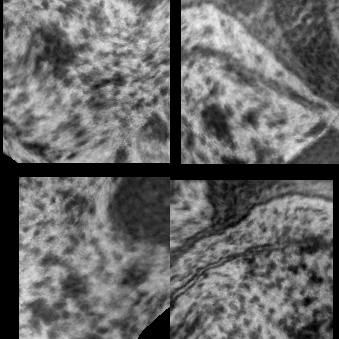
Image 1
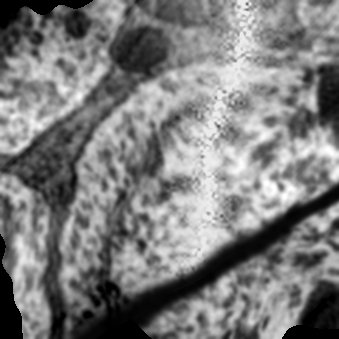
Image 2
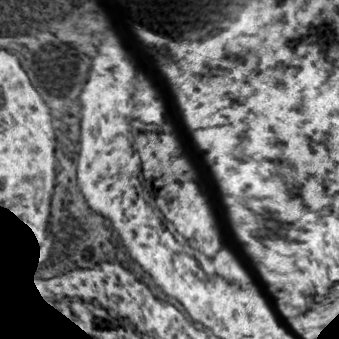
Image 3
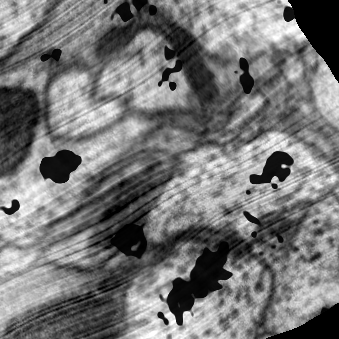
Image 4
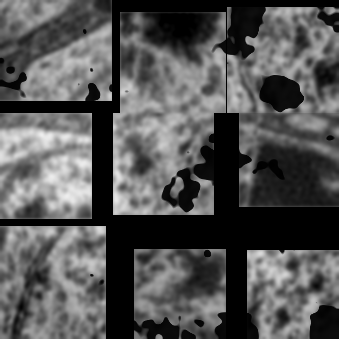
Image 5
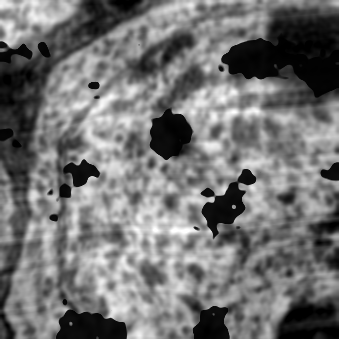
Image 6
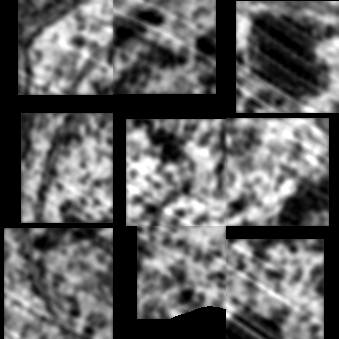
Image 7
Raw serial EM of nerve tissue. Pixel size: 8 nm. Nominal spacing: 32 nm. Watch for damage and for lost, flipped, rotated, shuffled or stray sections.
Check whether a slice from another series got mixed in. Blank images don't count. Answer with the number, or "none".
4

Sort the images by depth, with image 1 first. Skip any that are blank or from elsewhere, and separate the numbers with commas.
1, 2, 3, 5, 6, 7

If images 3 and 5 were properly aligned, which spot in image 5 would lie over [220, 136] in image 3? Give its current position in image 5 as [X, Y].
[153, 205]

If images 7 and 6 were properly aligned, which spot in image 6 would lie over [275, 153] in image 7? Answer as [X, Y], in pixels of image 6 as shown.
[321, 152]

